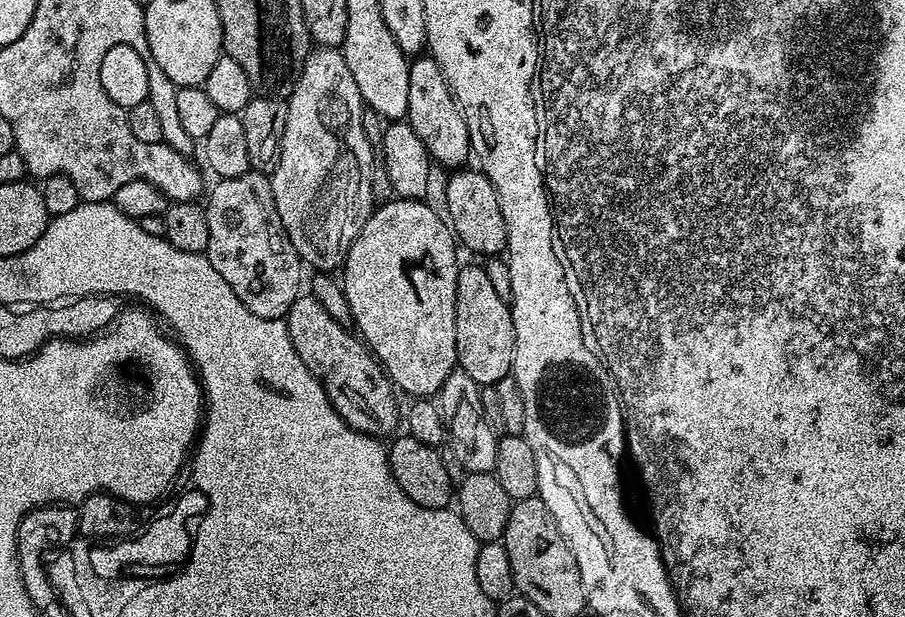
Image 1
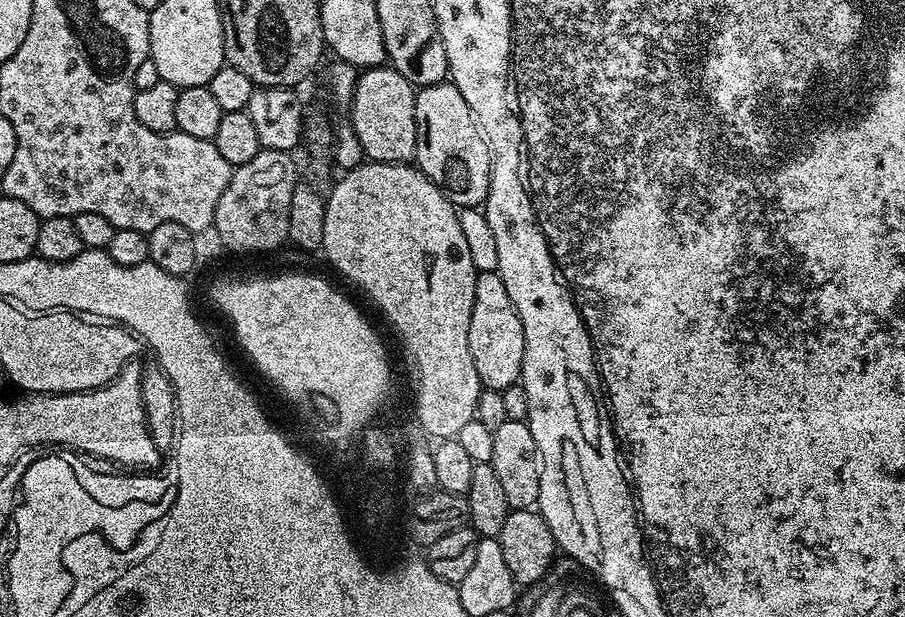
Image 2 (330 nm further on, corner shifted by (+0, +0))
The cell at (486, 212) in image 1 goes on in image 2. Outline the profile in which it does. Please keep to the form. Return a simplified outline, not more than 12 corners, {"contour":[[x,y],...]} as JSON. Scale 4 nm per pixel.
{"contour":[[419,89],[415,163],[457,209],[488,198],[492,152],[462,90]]}

